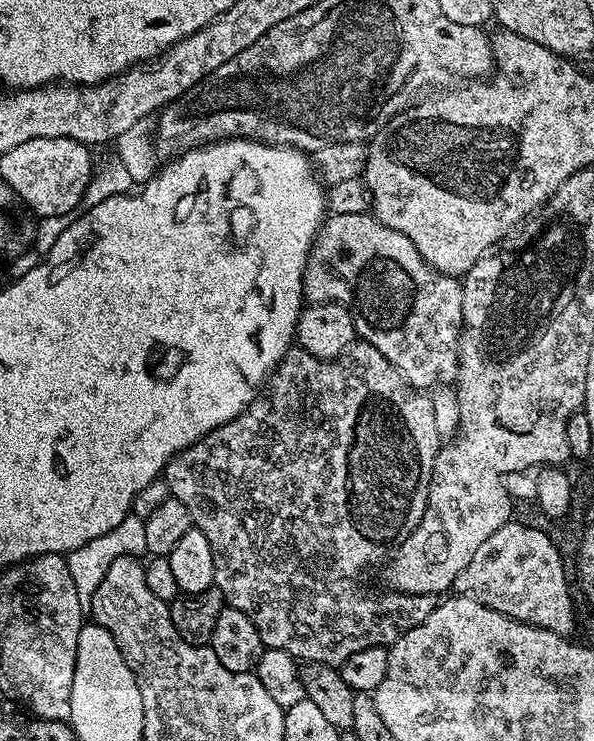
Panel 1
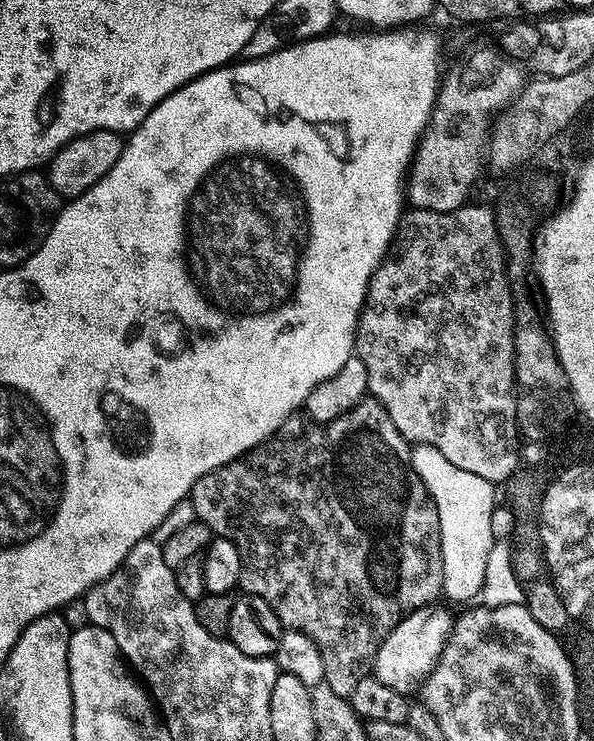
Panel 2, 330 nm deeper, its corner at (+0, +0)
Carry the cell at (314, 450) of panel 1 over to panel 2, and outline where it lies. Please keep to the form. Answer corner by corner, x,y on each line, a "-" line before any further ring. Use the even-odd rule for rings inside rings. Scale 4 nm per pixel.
365,398
346,414
342,414
334,422
326,426
328,436
300,436
304,432
305,421
300,418
288,420
278,432
268,440
264,440
256,448
251,448
238,460
232,460
222,468
198,478
194,482
190,499
196,519
221,540
234,542
238,546
238,554
242,558
242,574
239,587
249,596
266,598
270,602
270,610
278,614
280,623
285,629
306,634
318,646
324,663
324,683
334,690
334,694
351,697
354,686
362,682
372,672
372,661
378,654
378,646
416,608
433,603
441,595
444,579
442,578
442,550
440,549
440,523
436,507
428,497
424,484
412,471
410,463
410,444
390,422
390,414
376,400

